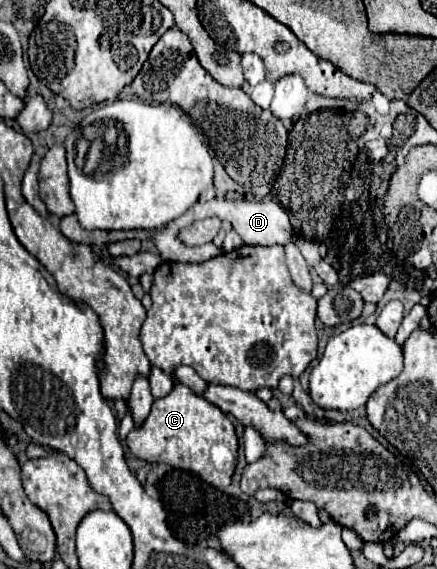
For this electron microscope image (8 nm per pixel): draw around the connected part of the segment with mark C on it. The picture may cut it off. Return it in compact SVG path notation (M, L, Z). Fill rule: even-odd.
M175 384L169 396L153 402L151 414L143 426L131 430L127 436L127 446L145 462L163 462L173 468L191 470L211 486L225 488L231 484L231 476L235 472L239 440L225 412L187 386Z

